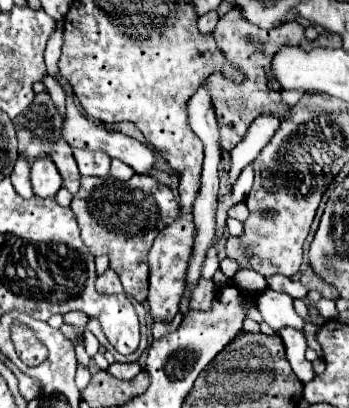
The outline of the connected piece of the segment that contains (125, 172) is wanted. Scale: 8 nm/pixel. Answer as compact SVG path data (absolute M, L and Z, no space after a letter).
M112 160L112 166L110 166L110 176L112 178L128 180L128 178L132 178L132 174L134 174L134 170L128 164L124 164L122 160Z

